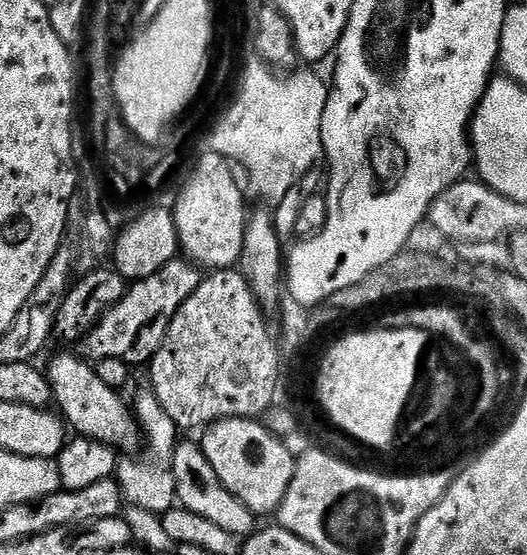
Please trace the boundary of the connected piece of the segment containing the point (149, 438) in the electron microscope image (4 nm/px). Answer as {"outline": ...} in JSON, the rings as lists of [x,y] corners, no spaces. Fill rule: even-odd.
{"outline":[[[144,383],[132,399],[132,407],[140,424],[146,455],[124,460],[117,466],[116,480],[123,491],[125,500],[144,511],[163,515],[166,510],[175,508],[176,484],[172,473],[173,455],[180,442],[180,428],[176,425],[166,409],[162,407],[151,384]]]}

